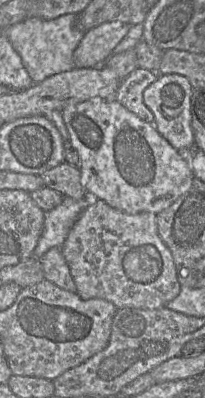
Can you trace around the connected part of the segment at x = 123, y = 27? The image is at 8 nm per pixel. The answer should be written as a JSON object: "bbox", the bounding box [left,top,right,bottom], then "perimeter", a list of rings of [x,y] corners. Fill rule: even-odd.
{"bbox":[73,21,131,68],"perimeter":[[[119,21],[106,22],[85,32],[74,51],[73,60],[76,68],[94,68],[99,63],[105,63],[110,58],[114,48],[122,41],[131,25]]]}

